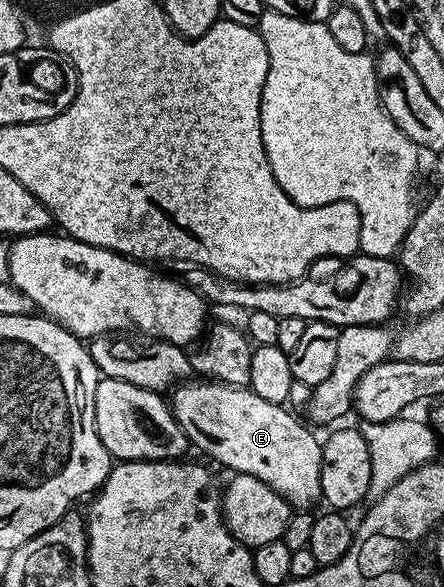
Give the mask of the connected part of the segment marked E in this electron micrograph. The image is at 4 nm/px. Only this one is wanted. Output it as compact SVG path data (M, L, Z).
M219 382L192 383L181 383L171 393L170 407L193 449L201 448L209 461L217 460L233 468L233 473L266 482L293 509L311 509L311 504L321 499L322 444L303 419L291 416L296 414L285 405L258 398L249 387L235 388L233 384Z

